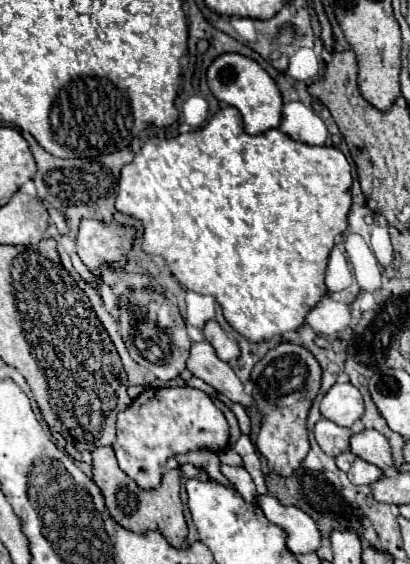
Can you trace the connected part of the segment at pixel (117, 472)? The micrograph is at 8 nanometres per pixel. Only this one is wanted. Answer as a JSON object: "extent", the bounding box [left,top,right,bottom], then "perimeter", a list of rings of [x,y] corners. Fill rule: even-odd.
{"extent":[93,447,187,547],"perimeter":[[[97,447],[93,451],[93,481],[101,489],[101,495],[105,499],[105,505],[111,513],[111,517],[123,527],[133,533],[143,531],[159,531],[173,547],[183,547],[187,539],[187,525],[183,519],[183,505],[179,499],[181,489],[181,477],[183,473],[179,469],[171,469],[163,475],[161,487],[153,491],[139,489],[133,479],[129,479],[117,465],[115,453],[111,447]]]}

